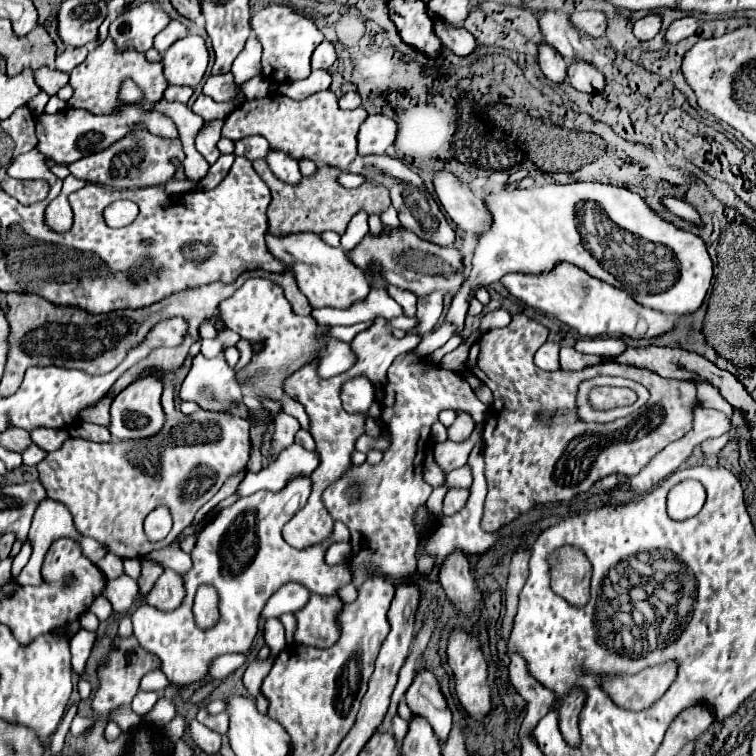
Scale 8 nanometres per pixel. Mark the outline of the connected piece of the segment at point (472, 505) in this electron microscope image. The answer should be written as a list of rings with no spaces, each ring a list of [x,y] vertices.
[[[477,444],[471,454],[469,454],[469,460],[467,460],[471,472],[473,472],[473,484],[471,484],[471,496],[469,496],[469,502],[463,510],[459,510],[457,514],[453,516],[447,516],[441,526],[433,532],[433,536],[429,536],[429,540],[425,540],[421,552],[429,552],[429,556],[435,558],[435,562],[439,562],[441,558],[445,558],[447,554],[451,554],[453,550],[461,548],[463,552],[467,554],[473,554],[473,556],[481,556],[485,554],[491,546],[495,546],[501,536],[499,534],[489,534],[481,528],[481,516],[483,516],[483,504],[485,504],[485,496],[487,496],[487,482],[485,482],[485,464],[483,464],[483,456],[481,456],[481,446]]]

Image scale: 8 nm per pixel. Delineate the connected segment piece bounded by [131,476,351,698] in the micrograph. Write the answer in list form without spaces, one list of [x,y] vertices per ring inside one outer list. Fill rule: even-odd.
[[[297,476],[285,484],[281,492],[259,492],[245,496],[223,508],[199,534],[191,552],[193,568],[185,580],[187,596],[183,604],[173,612],[159,612],[157,608],[143,604],[131,614],[133,636],[151,654],[161,660],[161,670],[169,678],[169,686],[161,692],[161,698],[173,698],[179,686],[205,680],[207,666],[215,656],[229,652],[247,652],[259,624],[259,614],[265,602],[285,582],[301,582],[313,594],[335,594],[341,586],[351,582],[347,568],[327,566],[323,560],[325,550],[333,542],[349,542],[351,534],[343,522],[335,522],[333,532],[321,544],[297,550],[283,540],[281,528],[301,510],[311,494],[311,480]],[[199,584],[211,584],[219,592],[221,620],[215,628],[199,630],[195,624],[191,606]]]

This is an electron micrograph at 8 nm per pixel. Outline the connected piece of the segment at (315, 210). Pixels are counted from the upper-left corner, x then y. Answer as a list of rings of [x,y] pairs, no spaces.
[[[267,160],[253,162],[255,172],[269,184],[273,200],[269,204],[269,230],[271,234],[289,234],[289,232],[325,232],[333,230],[343,234],[351,216],[359,210],[367,214],[381,214],[389,204],[389,190],[377,184],[361,184],[359,188],[345,188],[337,182],[341,170],[319,166],[313,176],[303,176],[301,184],[285,184],[269,172]]]

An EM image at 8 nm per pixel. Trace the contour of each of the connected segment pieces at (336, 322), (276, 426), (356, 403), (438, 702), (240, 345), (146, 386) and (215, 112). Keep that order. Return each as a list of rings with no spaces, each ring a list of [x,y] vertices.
[[[371,290],[367,300],[353,304],[345,310],[335,308],[319,308],[313,310],[313,316],[317,316],[317,322],[329,324],[329,326],[353,326],[357,322],[367,322],[375,318],[397,318],[403,316],[403,308],[387,296],[385,290]]]
[[[279,410],[275,414],[275,422],[273,422],[273,452],[269,454],[269,458],[263,458],[263,466],[269,466],[269,462],[273,462],[277,458],[277,452],[281,452],[281,448],[287,448],[289,444],[293,444],[293,438],[299,430],[299,422],[297,418],[285,414],[283,410]]]
[[[353,378],[343,384],[341,400],[347,412],[367,412],[373,404],[375,388],[367,378]]]
[[[419,670],[405,692],[409,710],[425,718],[439,740],[447,740],[451,730],[451,712],[439,690],[437,678],[429,670]]]
[[[241,338],[241,340],[237,342],[237,350],[239,350],[239,362],[237,362],[235,370],[241,370],[241,368],[245,368],[247,362],[251,360],[251,356],[253,356],[253,346],[251,346],[247,340]]]
[[[157,374],[143,376],[141,380],[135,380],[123,392],[119,392],[111,404],[111,424],[109,424],[111,436],[115,440],[155,436],[165,422],[165,412],[161,408],[161,392],[163,392],[163,380]]]
[[[238,88],[237,100],[235,102],[228,102],[219,104],[209,96],[201,94],[192,106],[194,113],[198,114],[204,119],[204,122],[220,119],[224,120],[237,106],[246,100],[245,95]]]

